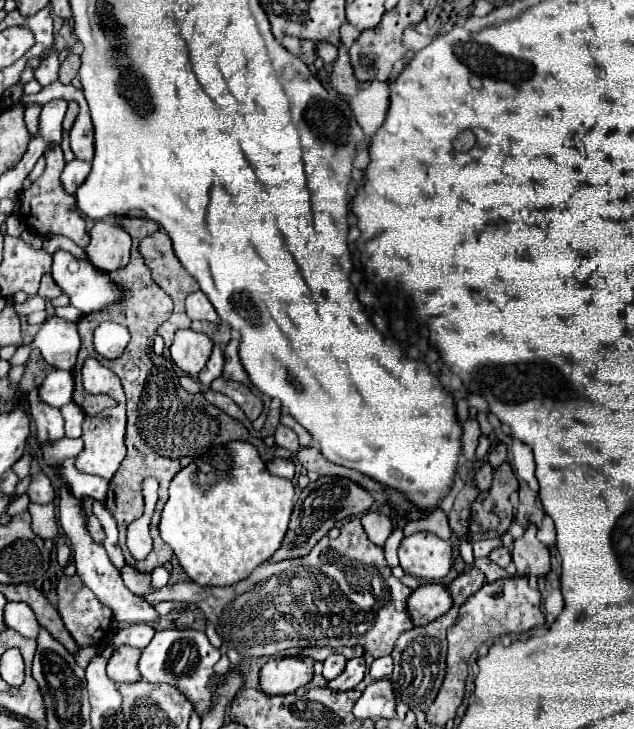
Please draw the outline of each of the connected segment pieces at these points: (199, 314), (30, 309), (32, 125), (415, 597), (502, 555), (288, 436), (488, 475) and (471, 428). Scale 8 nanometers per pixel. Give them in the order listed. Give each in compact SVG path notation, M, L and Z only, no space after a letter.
M202 291L190 293L186 297L186 311L188 311L190 319L204 319L204 321L212 321L212 323L220 321L218 313L214 311L212 303L208 301L208 297Z
M30 297L26 303L22 303L22 305L14 305L16 307L16 311L18 311L18 315L30 315L30 313L34 313L34 311L44 311L46 309L46 301L42 299L42 297Z
M30 105L26 107L24 111L26 115L26 127L28 127L28 133L34 137L38 135L38 119L40 119L40 107L38 105Z
M424 583L408 597L408 613L414 625L426 625L452 607L452 597L440 583Z
M498 547L498 549L494 549L494 551L490 553L490 559L492 559L496 565L506 567L506 565L510 563L510 551L508 551L506 547Z
M278 425L274 437L276 437L276 445L280 445L280 447L292 451L292 453L296 453L296 451L300 449L300 445L298 445L298 437L296 437L296 433L294 433L290 427Z
M485 462L483 465L484 466L479 469L474 477L476 486L480 489L480 491L485 491L490 488L494 473L494 469L488 462Z
M466 419L464 421L464 435L462 435L462 455L468 461L474 461L474 451L478 445L480 437L480 425L476 419Z

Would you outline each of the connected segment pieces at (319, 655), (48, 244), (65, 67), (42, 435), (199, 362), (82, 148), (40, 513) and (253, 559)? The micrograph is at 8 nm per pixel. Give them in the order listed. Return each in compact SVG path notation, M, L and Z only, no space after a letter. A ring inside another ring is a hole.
M310 647L310 649L304 649L300 651L300 655L306 655L306 657L312 657L314 661L324 661L328 655L336 653L336 649L330 649L330 647Z
M50 235L44 237L43 248L53 255L57 250L62 249L70 252L76 258L86 258L85 250L78 247L72 240L62 235Z
M74 51L60 65L60 83L70 83L78 75L78 67L80 67L80 55Z
M32 389L28 393L28 401L30 401L32 419L36 423L38 441L50 441L50 439L64 437L64 419L60 415L60 411L56 407L40 401L36 395L36 389Z
M178 329L174 335L174 341L170 345L172 361L188 375L196 377L202 367L206 365L210 353L212 353L212 341L204 333L192 331L192 329Z
M82 97L78 101L78 105L80 105L80 115L70 131L70 147L72 147L76 159L92 161L92 157L94 157L94 127L90 121L86 99Z
M30 503L28 513L32 515L32 531L42 537L42 539L56 539L59 534L56 517L54 517L54 505L40 505L40 503Z
M232 441L214 447L202 461L192 461L170 483L170 499L160 521L160 535L176 553L184 573L200 585L232 585L248 577L260 563L268 561L286 535L294 507L294 485L290 479L268 473L258 449L250 443Z

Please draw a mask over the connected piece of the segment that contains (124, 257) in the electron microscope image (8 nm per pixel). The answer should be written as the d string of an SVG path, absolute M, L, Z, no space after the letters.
M98 221L90 229L90 245L86 247L86 253L94 267L110 273L126 265L130 257L130 245L130 235L118 223Z

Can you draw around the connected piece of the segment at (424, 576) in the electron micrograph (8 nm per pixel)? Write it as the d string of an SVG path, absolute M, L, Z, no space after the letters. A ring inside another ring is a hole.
M424 531L402 539L398 557L404 571L422 581L444 579L454 563L450 541Z

